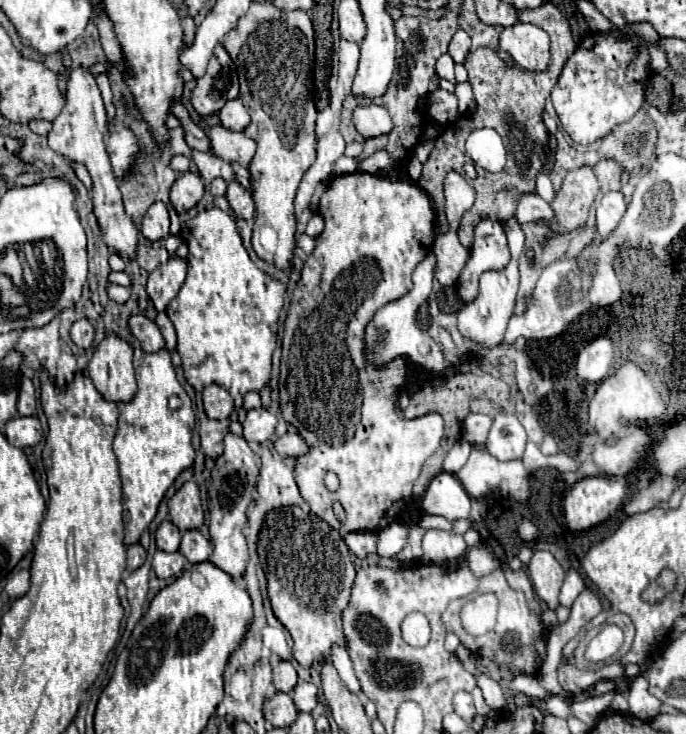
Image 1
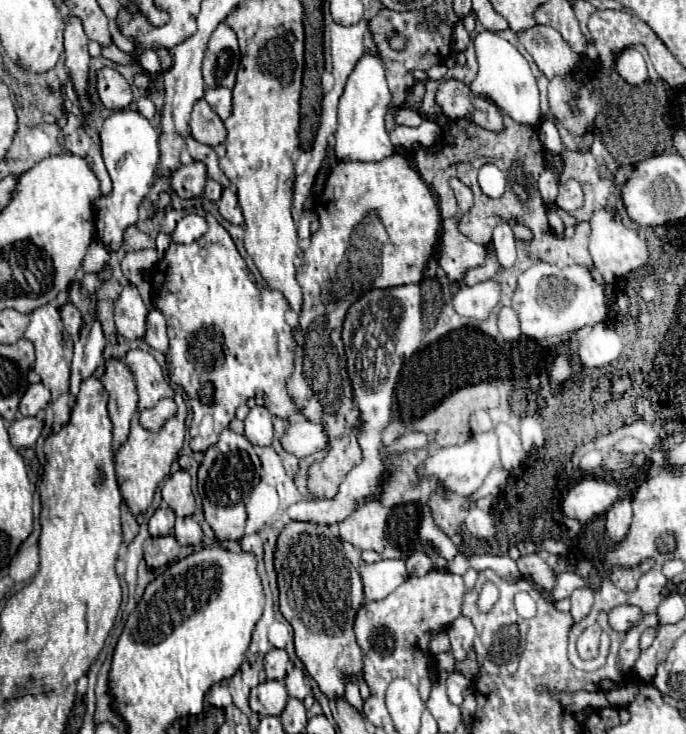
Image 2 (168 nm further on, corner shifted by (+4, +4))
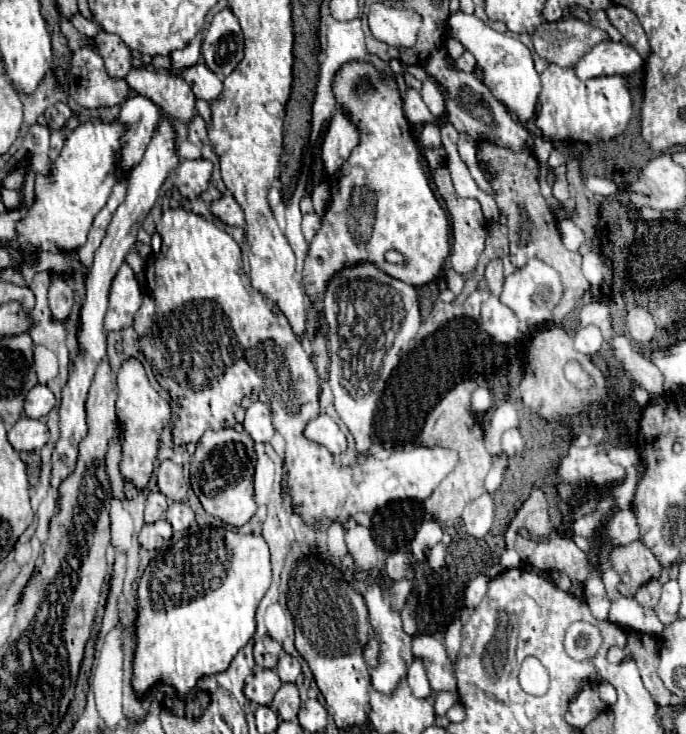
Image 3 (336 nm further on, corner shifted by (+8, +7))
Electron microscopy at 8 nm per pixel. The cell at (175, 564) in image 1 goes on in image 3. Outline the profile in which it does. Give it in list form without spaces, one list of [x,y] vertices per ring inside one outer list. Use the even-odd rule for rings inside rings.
[[[161,519],[157,523],[143,525],[143,529],[139,533],[139,543],[147,551],[155,551],[155,549],[157,551],[163,551],[171,543],[171,535],[173,535],[171,525],[165,519]]]

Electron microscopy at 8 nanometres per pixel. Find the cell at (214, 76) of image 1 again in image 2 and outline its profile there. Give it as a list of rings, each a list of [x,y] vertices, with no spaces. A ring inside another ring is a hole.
[[[221,22],[213,32],[209,46],[205,50],[203,60],[205,88],[217,88],[217,86],[233,88],[239,62],[241,52],[237,44],[237,34],[225,22]]]

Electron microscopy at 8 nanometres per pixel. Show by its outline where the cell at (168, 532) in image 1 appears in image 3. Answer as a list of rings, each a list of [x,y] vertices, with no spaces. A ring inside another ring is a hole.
[[[159,491],[149,493],[147,505],[145,505],[145,523],[155,523],[155,521],[163,519],[165,509],[167,509],[167,499]]]

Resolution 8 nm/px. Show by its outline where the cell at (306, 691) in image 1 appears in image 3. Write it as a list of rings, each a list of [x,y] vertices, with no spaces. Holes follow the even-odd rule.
[[[281,655],[279,663],[277,663],[277,675],[281,677],[283,683],[297,683],[301,677],[301,665],[295,657],[291,655]]]

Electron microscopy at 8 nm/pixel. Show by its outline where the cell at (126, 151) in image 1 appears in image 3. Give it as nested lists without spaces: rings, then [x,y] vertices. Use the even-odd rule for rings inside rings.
[[[143,95],[129,97],[121,105],[115,119],[125,121],[125,141],[121,141],[121,149],[117,149],[117,161],[121,171],[131,171],[135,165],[141,163],[143,153],[161,117],[161,109]]]

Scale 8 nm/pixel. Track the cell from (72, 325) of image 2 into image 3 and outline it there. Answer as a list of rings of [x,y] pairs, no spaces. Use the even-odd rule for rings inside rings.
[[[53,275],[51,277],[51,287],[49,287],[49,307],[51,307],[51,313],[57,321],[65,321],[71,313],[71,307],[73,307],[73,289],[71,285],[63,279],[63,277],[57,277]]]

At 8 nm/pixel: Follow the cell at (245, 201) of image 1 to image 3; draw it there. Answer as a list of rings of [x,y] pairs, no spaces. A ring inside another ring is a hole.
[[[227,191],[223,193],[221,199],[211,203],[211,213],[215,217],[219,217],[223,223],[233,225],[233,227],[245,227],[245,219],[243,219],[243,209],[237,205],[237,201],[233,199],[233,195]]]

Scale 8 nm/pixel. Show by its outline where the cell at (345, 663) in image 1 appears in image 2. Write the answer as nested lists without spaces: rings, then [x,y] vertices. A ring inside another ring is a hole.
[[[345,682],[347,684],[347,692],[345,692],[345,700],[363,714],[363,700],[361,700],[361,694],[359,694],[359,686],[355,682]]]

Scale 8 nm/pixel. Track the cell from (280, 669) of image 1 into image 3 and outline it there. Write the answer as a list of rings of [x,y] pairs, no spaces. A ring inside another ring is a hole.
[[[263,637],[255,643],[255,663],[263,669],[275,669],[279,655],[281,655],[281,645],[273,641],[271,637]]]

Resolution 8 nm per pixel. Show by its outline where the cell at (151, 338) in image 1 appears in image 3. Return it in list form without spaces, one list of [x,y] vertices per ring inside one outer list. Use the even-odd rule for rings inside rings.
[[[123,263],[109,291],[109,309],[105,315],[105,329],[121,331],[125,327],[131,327],[135,313],[141,307],[141,301],[143,301],[143,295],[141,295],[139,283],[131,267]]]

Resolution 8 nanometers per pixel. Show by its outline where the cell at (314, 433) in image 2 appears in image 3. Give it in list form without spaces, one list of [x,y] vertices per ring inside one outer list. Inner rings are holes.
[[[319,413],[313,421],[309,421],[303,433],[309,441],[327,447],[331,453],[341,453],[347,447],[345,435],[337,427],[337,423],[331,417],[327,417],[325,413]]]

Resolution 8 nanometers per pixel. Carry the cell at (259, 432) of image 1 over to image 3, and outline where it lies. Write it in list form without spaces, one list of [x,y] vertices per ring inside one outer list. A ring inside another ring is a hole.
[[[261,401],[251,403],[251,407],[247,409],[243,427],[251,435],[253,441],[257,441],[257,443],[271,441],[275,431],[273,431],[273,425],[271,425],[271,409],[269,409],[269,405],[265,405]]]

